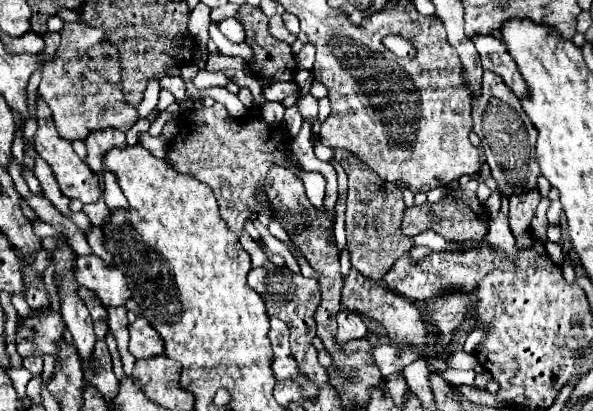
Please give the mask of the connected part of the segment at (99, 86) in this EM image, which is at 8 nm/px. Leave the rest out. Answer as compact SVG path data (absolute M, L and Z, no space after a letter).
M66 23L60 37L58 59L44 65L40 83L40 95L52 109L60 135L68 141L84 141L90 133L108 127L126 133L138 121L138 111L130 107L122 95L118 49L106 39L102 29L80 23Z

